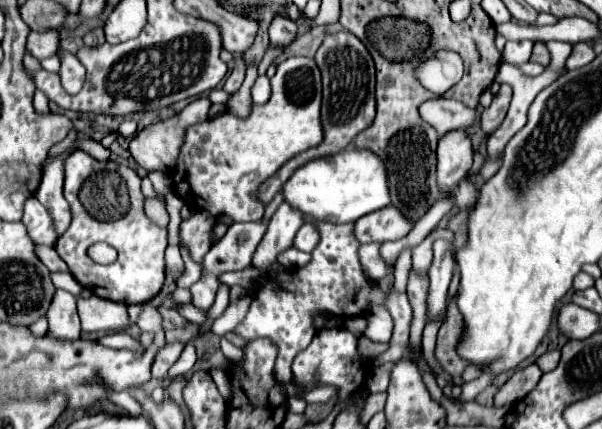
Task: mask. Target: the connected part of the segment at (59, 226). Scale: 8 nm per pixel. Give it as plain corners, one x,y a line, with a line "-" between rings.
66,155
58,157
50,165
46,165
42,183
40,183
38,191
34,193
34,197
48,209
48,213
50,213
50,217
54,221
54,231
56,231
58,237
68,229
70,219
72,219
68,201
62,195
62,183
64,183
62,163
64,163
64,159
66,159

